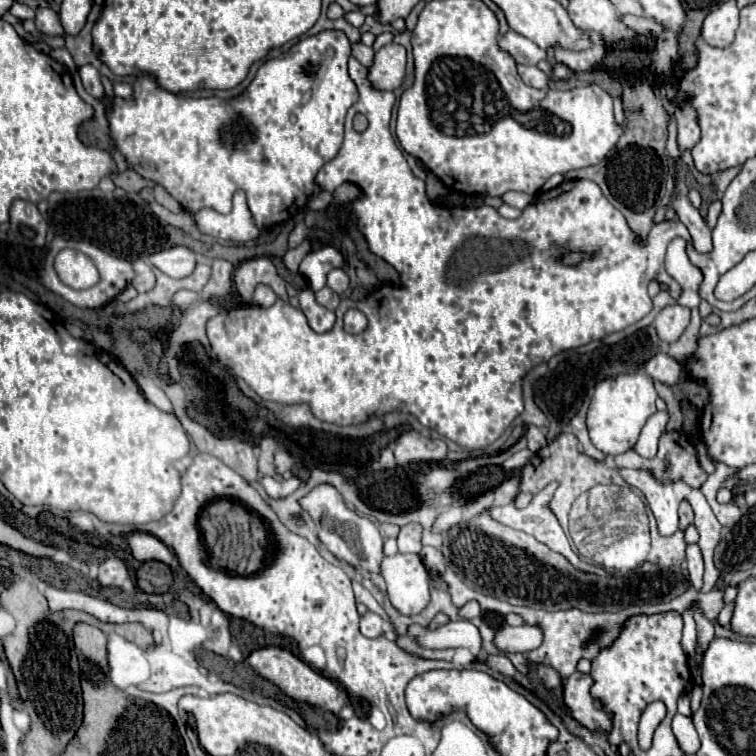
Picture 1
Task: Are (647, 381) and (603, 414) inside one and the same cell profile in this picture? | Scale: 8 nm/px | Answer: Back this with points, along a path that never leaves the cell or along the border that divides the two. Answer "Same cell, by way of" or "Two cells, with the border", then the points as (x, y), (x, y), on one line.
Same cell, by way of (636, 405)

